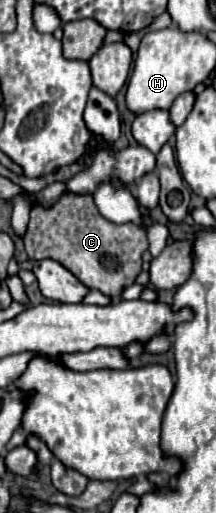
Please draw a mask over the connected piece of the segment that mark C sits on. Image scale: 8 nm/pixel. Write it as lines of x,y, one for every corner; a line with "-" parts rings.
64,192
52,206
42,206
34,204
30,210
30,222
28,230
22,236
26,252
32,260
56,260
60,262
66,270
70,270
84,286
96,288
112,298
118,298
122,292
122,286
134,284
136,276
142,270
142,252
148,250
148,226
152,224
150,214
142,214
142,224
112,224
106,220
94,204
92,194
74,194
74,192

